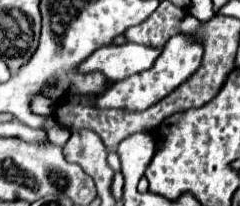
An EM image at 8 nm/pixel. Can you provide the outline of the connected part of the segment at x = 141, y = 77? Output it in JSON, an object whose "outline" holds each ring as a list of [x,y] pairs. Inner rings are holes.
{"outline":[[[177,34],[165,44],[163,54],[157,58],[157,62],[151,70],[145,70],[145,72],[139,72],[135,76],[127,76],[127,78],[115,82],[107,92],[103,92],[99,98],[95,98],[93,104],[97,108],[123,108],[129,112],[143,112],[143,110],[151,108],[155,102],[163,100],[167,94],[171,94],[179,84],[189,80],[201,66],[201,58],[203,58],[203,48],[197,46],[195,42],[189,42],[187,36]]]}

